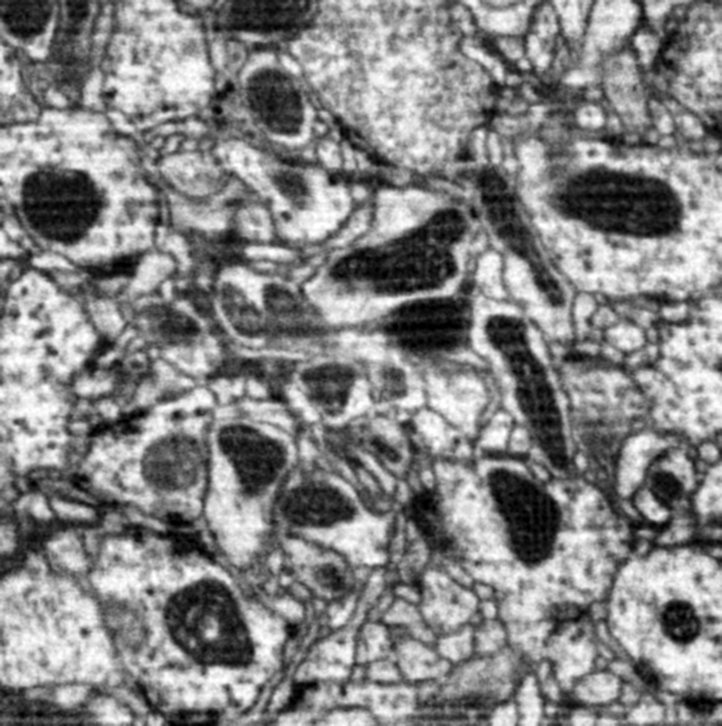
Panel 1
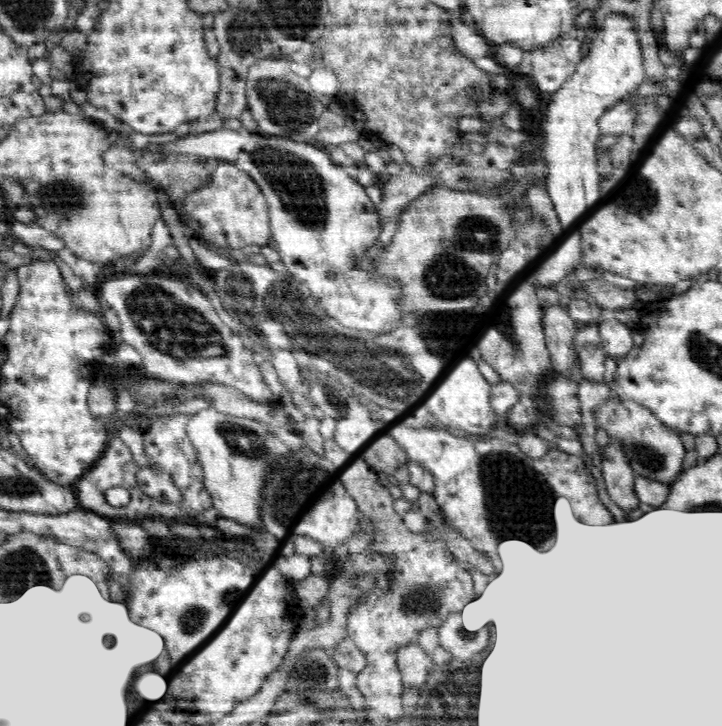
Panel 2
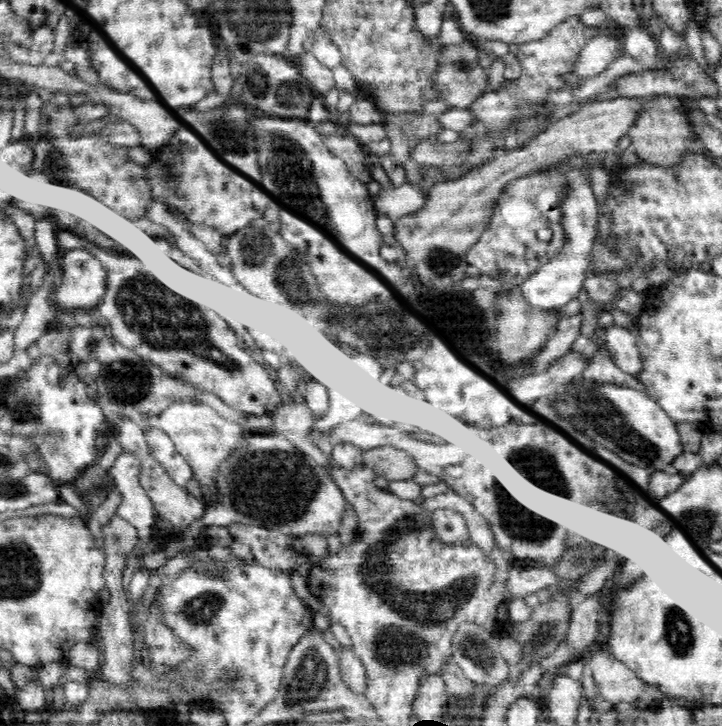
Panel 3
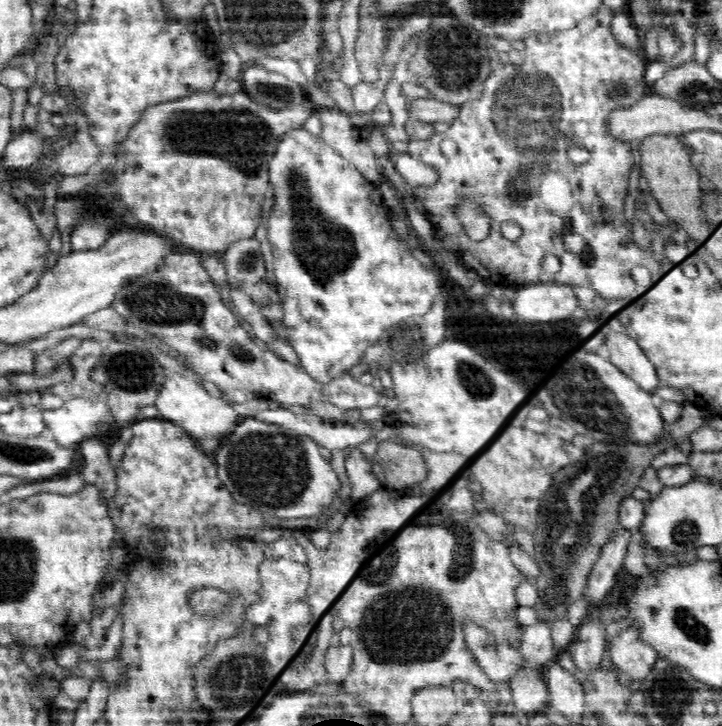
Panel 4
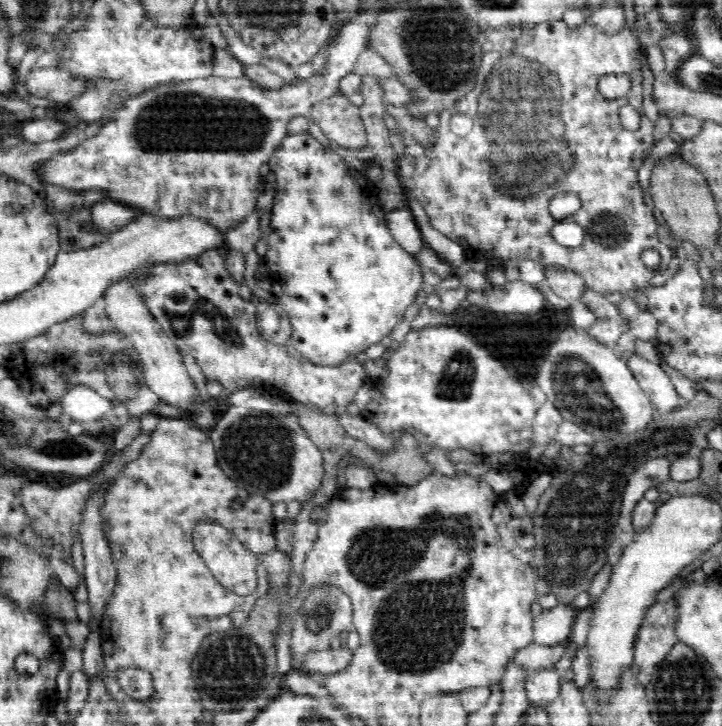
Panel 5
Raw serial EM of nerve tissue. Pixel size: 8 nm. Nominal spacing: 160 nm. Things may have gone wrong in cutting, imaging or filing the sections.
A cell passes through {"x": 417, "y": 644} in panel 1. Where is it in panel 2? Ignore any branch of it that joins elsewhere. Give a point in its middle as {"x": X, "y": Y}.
{"x": 415, "y": 663}

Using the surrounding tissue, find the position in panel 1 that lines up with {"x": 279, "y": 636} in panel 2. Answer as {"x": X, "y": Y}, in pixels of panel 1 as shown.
{"x": 288, "y": 643}

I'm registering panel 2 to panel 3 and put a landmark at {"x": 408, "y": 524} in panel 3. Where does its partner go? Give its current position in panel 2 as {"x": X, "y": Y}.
{"x": 400, "y": 512}

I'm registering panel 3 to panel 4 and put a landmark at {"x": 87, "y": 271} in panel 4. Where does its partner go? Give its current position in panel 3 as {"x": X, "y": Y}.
{"x": 87, "y": 269}

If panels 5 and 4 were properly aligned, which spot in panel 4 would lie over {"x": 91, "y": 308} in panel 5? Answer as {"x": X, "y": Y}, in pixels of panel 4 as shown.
{"x": 93, "y": 310}

